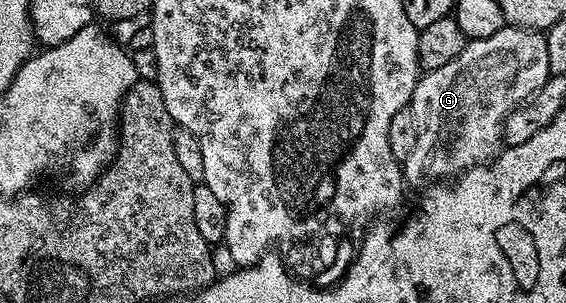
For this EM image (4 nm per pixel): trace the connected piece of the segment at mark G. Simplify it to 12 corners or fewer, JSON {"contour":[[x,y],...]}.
{"contour":[[506,26],[423,73],[409,185],[489,163],[548,81],[543,31]]}

